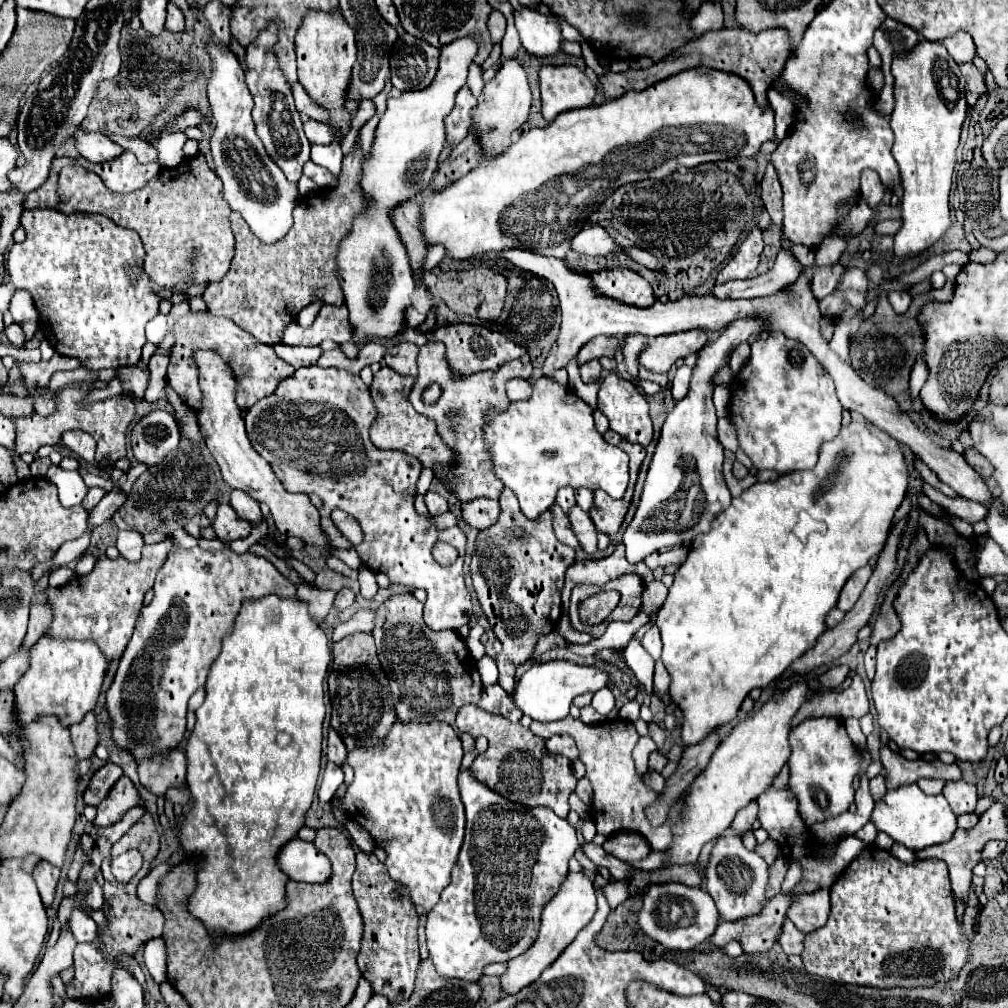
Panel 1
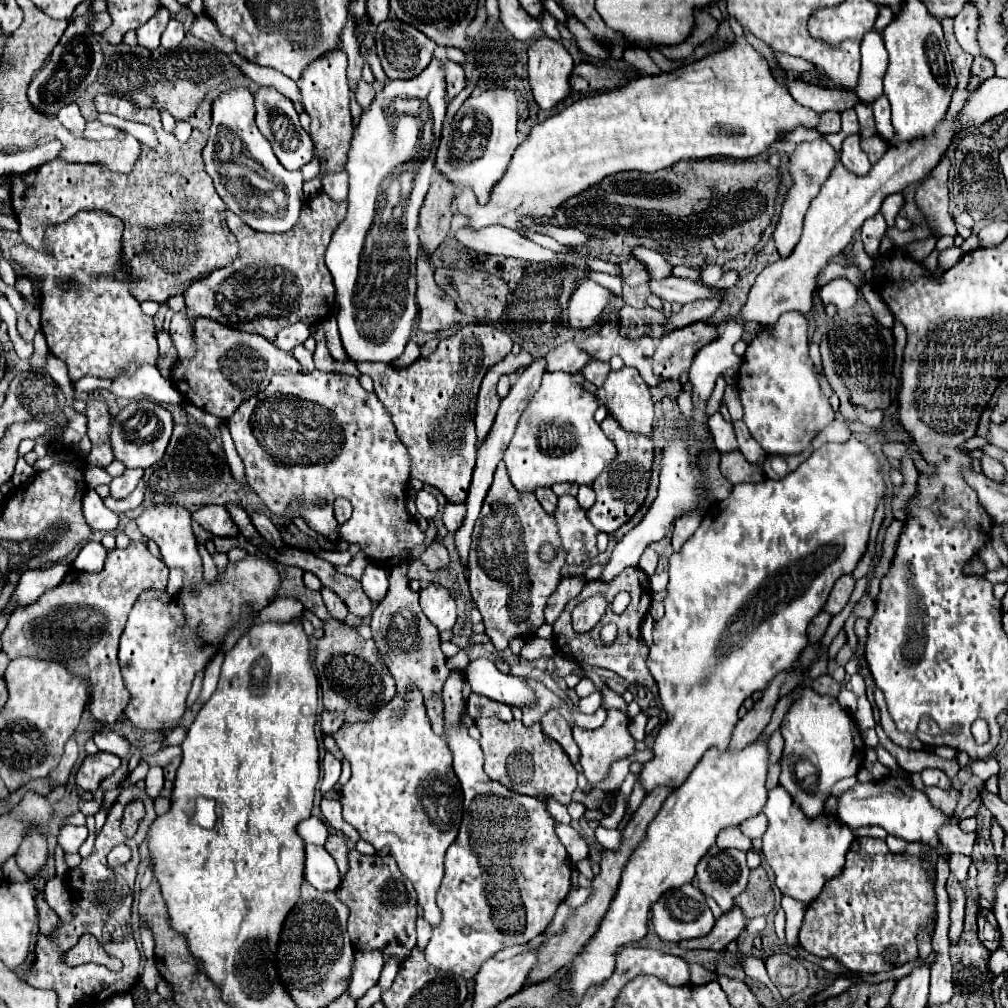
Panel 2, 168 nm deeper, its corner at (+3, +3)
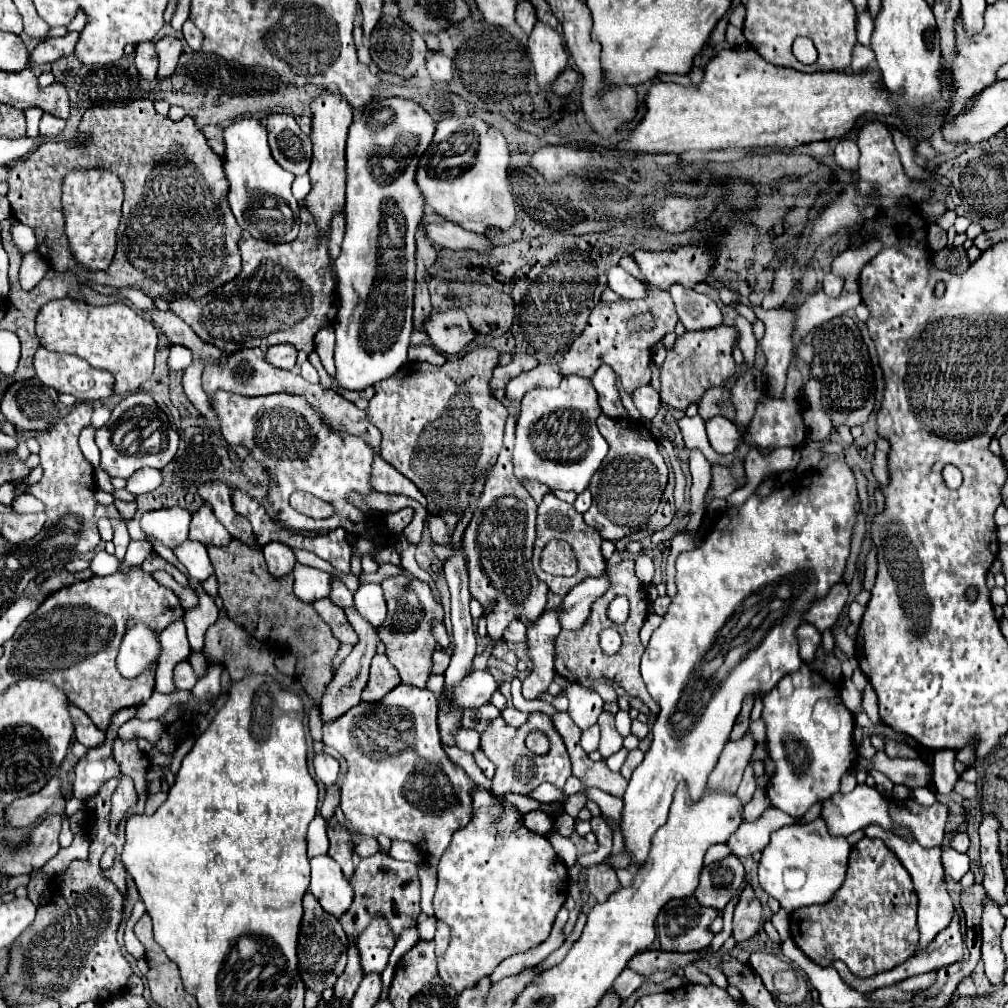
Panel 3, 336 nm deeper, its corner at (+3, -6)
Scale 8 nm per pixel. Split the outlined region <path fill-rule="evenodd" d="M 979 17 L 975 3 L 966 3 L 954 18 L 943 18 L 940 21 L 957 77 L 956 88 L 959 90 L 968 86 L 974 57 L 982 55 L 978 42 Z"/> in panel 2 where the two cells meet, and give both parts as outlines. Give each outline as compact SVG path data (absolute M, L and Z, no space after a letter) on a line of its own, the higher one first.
M966 3L954 17L954 36L961 48L971 56L982 55L978 42L980 14L975 3Z
M943 18L940 24L942 24L947 49L951 53L952 65L957 77L956 88L963 90L968 86L969 77L972 74L974 56L965 52L957 43L956 36L954 36L954 18Z

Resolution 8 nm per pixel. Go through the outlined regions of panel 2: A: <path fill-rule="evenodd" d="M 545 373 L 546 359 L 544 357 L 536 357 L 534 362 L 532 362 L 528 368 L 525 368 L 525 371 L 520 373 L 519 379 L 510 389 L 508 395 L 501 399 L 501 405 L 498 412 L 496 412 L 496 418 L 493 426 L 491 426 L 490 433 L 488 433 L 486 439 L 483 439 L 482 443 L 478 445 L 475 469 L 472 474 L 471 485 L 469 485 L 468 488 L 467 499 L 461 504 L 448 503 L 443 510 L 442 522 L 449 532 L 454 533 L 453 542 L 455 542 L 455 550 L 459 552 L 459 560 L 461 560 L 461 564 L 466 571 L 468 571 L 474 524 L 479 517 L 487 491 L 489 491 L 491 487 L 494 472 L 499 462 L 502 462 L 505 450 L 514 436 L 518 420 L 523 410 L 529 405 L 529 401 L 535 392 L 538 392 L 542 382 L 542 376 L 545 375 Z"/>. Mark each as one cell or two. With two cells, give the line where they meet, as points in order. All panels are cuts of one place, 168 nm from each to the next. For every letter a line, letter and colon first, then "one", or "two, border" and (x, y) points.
A: two, border (464, 503), (464, 517), (458, 528), (453, 532)

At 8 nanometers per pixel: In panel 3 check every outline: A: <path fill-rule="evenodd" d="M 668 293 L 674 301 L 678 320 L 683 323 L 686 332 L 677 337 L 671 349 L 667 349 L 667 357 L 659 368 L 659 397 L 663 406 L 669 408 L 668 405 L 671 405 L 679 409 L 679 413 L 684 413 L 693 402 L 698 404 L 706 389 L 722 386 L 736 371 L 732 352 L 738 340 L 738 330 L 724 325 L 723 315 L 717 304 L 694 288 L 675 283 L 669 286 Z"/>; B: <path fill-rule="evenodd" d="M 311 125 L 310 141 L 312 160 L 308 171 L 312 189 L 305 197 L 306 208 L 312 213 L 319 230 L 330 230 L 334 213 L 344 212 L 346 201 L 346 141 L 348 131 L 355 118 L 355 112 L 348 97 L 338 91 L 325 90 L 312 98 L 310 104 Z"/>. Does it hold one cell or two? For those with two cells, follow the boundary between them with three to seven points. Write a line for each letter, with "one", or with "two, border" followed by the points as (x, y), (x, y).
A: two, border (723, 325), (704, 328), (686, 331)
B: one

